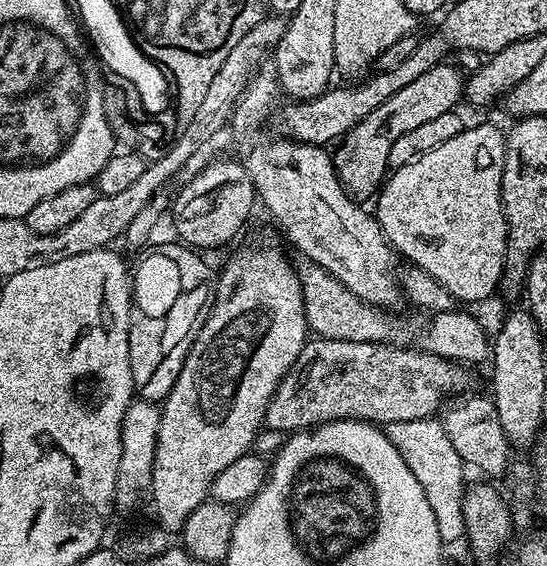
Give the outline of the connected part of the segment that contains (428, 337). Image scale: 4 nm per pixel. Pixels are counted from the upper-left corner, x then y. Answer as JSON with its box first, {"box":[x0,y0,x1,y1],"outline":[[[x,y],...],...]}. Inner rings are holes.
{"box":[297,259,489,367],"outline":[[[306,259],[300,262],[297,272],[303,288],[305,315],[312,334],[357,343],[381,343],[400,347],[416,345],[424,353],[457,361],[464,367],[479,365],[483,360],[488,360],[489,333],[487,337],[482,323],[473,314],[459,313],[460,311],[436,313],[430,318],[428,325],[422,325],[419,321],[398,317],[395,311],[362,301],[357,295],[353,295],[353,291],[349,291],[349,287],[345,287],[332,273],[325,271],[317,263]]]}

